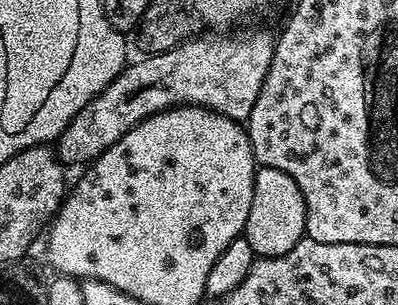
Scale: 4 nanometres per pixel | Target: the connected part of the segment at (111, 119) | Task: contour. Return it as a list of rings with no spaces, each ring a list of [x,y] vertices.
[[[265,30],[223,33],[227,32],[202,32],[162,54],[130,61],[120,76],[88,102],[55,139],[57,159],[69,168],[84,167],[107,152],[115,140],[131,132],[135,124],[174,106],[206,106],[244,123],[251,116],[251,108],[255,108],[255,100],[259,100],[267,68],[271,68],[275,38]]]

